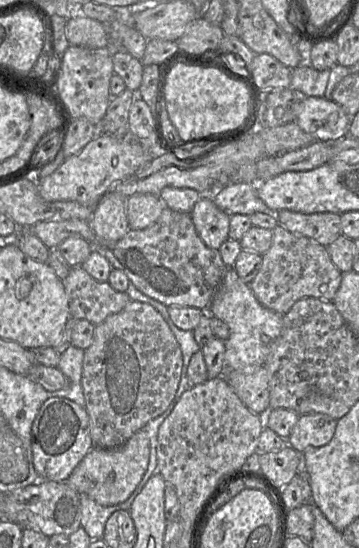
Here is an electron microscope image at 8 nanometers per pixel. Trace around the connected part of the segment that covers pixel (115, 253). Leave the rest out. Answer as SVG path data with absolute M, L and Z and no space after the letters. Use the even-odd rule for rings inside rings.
M164 208L159 219L150 227L143 230L132 230L118 242L109 242L99 239L91 228L89 221L78 219L64 221L44 221L36 223L30 228L19 228L28 230L37 236L43 244L48 247L58 247L69 237L79 237L87 240L94 251L102 254L111 264L112 268L122 270L129 281L143 294L163 303L165 306L194 307L206 311L220 288L223 279L229 269L223 262L219 250L208 248L199 237L191 215Z

